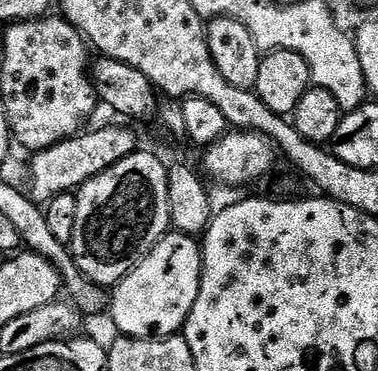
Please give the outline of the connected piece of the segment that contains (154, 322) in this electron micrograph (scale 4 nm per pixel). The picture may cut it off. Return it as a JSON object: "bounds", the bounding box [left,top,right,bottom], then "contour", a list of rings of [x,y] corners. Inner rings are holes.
{"bounds":[107,230,201,340],"contour":[[[170,230],[115,285],[107,300],[107,313],[122,337],[151,340],[175,336],[184,329],[200,285],[201,244],[194,237]]]}

